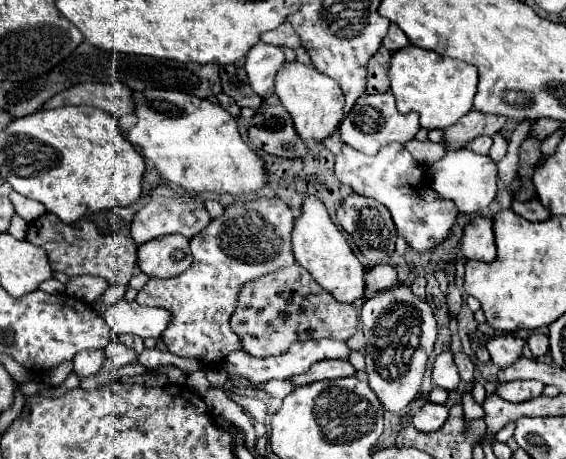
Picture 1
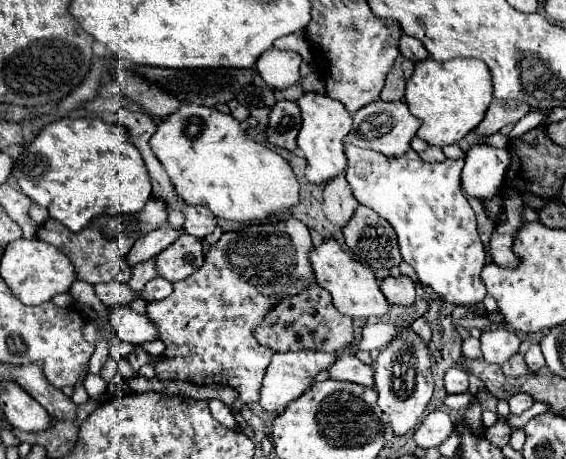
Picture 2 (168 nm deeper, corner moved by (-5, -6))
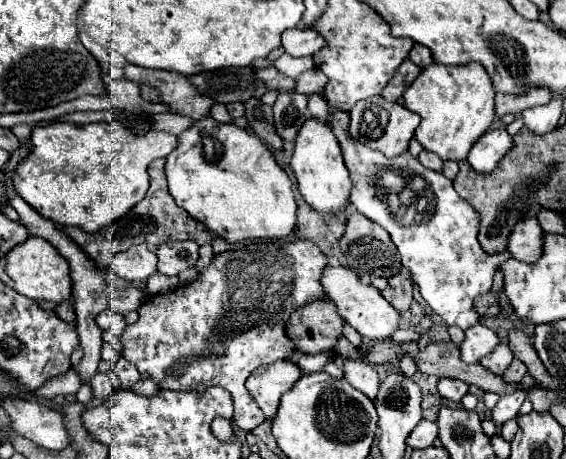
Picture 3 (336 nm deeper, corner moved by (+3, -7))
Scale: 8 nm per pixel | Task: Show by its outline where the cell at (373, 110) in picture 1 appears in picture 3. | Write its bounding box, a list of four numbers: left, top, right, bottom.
[350,96,420,158]

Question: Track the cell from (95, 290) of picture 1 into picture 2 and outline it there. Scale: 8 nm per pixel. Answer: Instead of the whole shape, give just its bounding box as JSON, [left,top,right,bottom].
[94,281,138,307]

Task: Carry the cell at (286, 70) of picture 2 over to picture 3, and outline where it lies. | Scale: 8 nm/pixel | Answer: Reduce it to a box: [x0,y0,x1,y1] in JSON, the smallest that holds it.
[282,28,324,56]

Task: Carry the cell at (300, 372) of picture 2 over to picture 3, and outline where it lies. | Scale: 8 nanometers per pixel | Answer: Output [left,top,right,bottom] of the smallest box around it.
[246,360,304,418]

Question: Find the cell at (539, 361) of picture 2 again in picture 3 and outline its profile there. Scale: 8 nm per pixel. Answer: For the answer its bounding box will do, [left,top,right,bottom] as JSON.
[502,360,526,382]

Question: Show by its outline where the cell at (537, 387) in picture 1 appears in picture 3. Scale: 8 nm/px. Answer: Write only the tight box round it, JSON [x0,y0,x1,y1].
[492,392,526,424]

